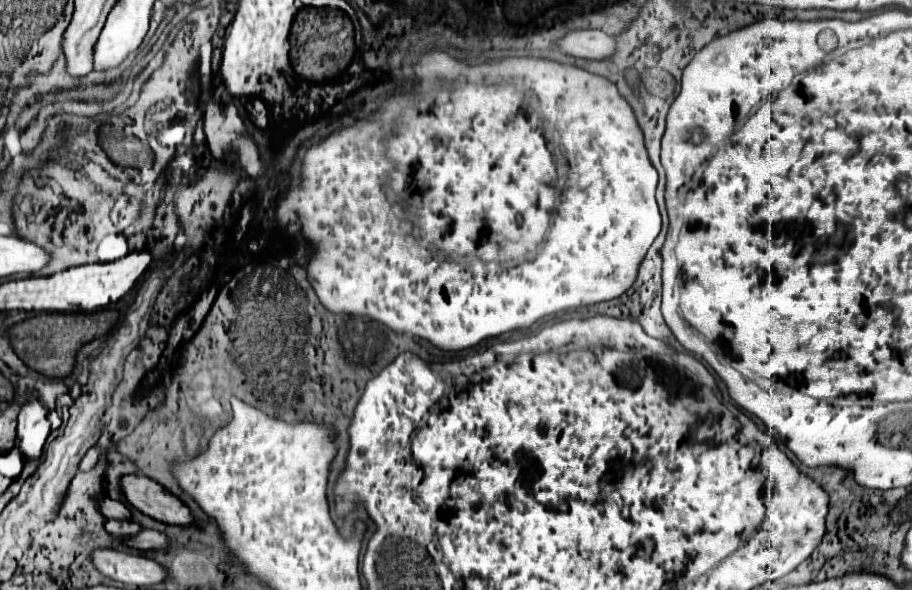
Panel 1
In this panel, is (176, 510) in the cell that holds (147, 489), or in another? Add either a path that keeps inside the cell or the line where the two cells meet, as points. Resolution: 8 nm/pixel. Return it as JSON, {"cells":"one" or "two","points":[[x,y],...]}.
{"cells":"one","points":[[160,499]]}

